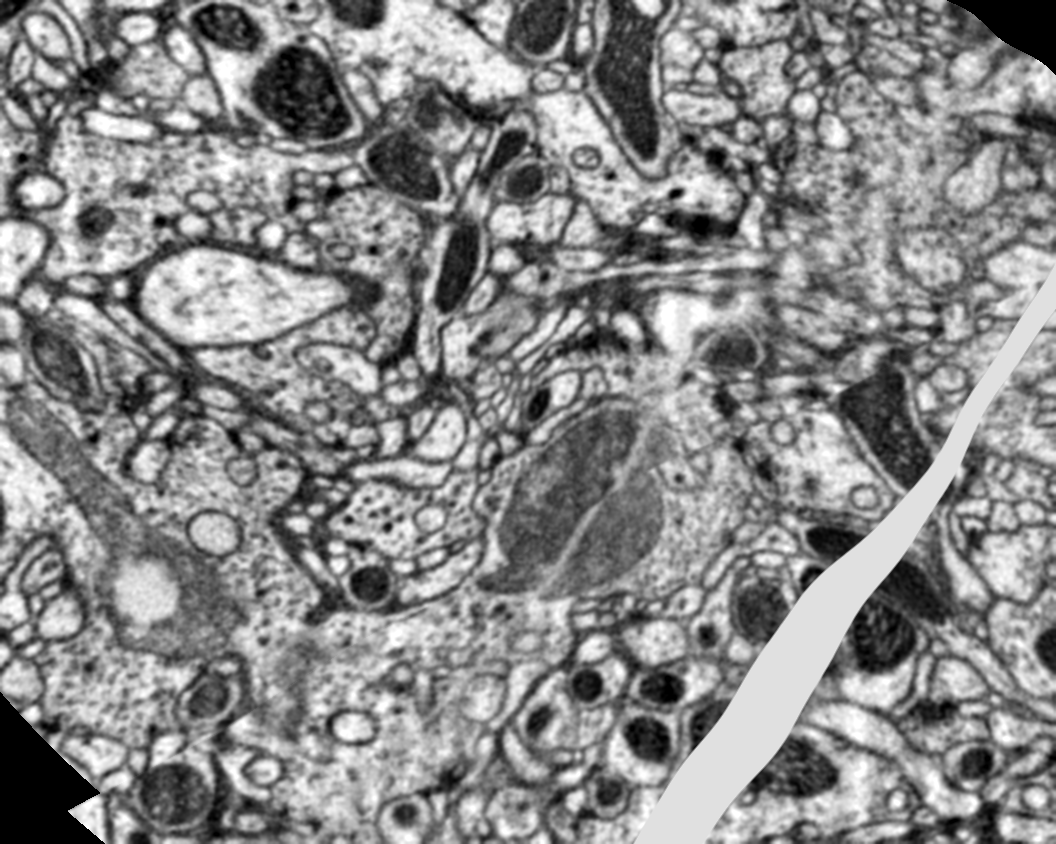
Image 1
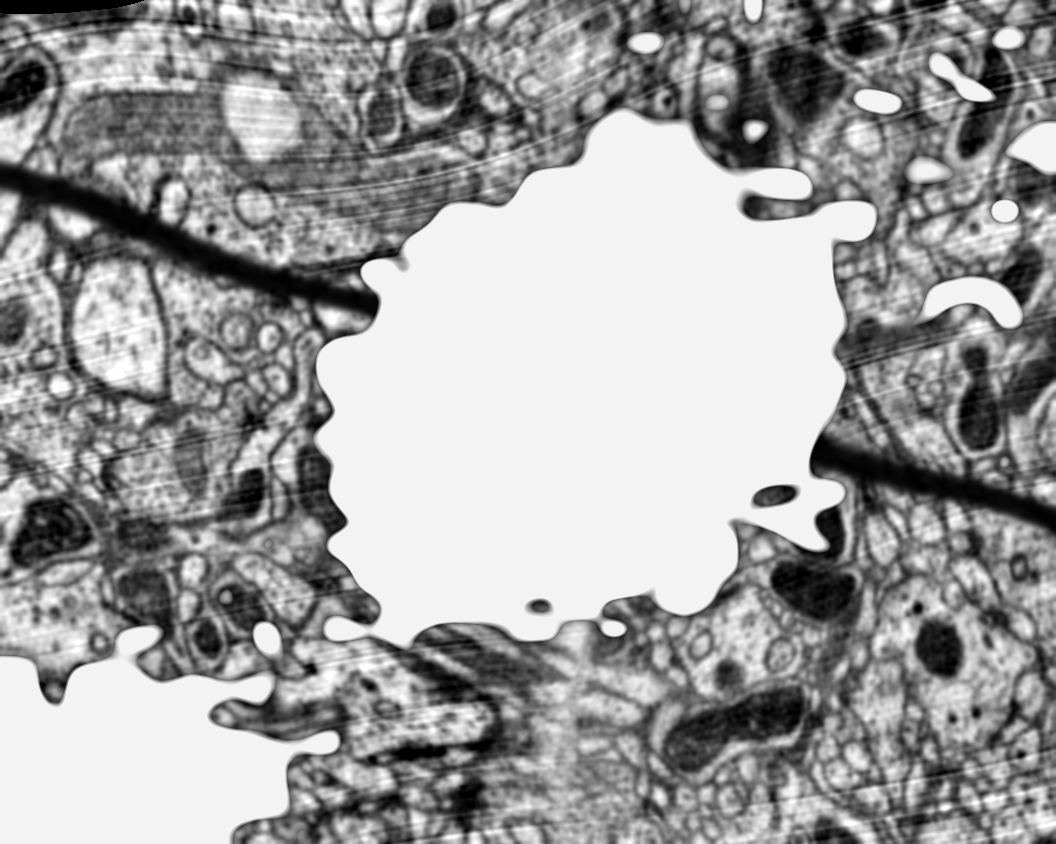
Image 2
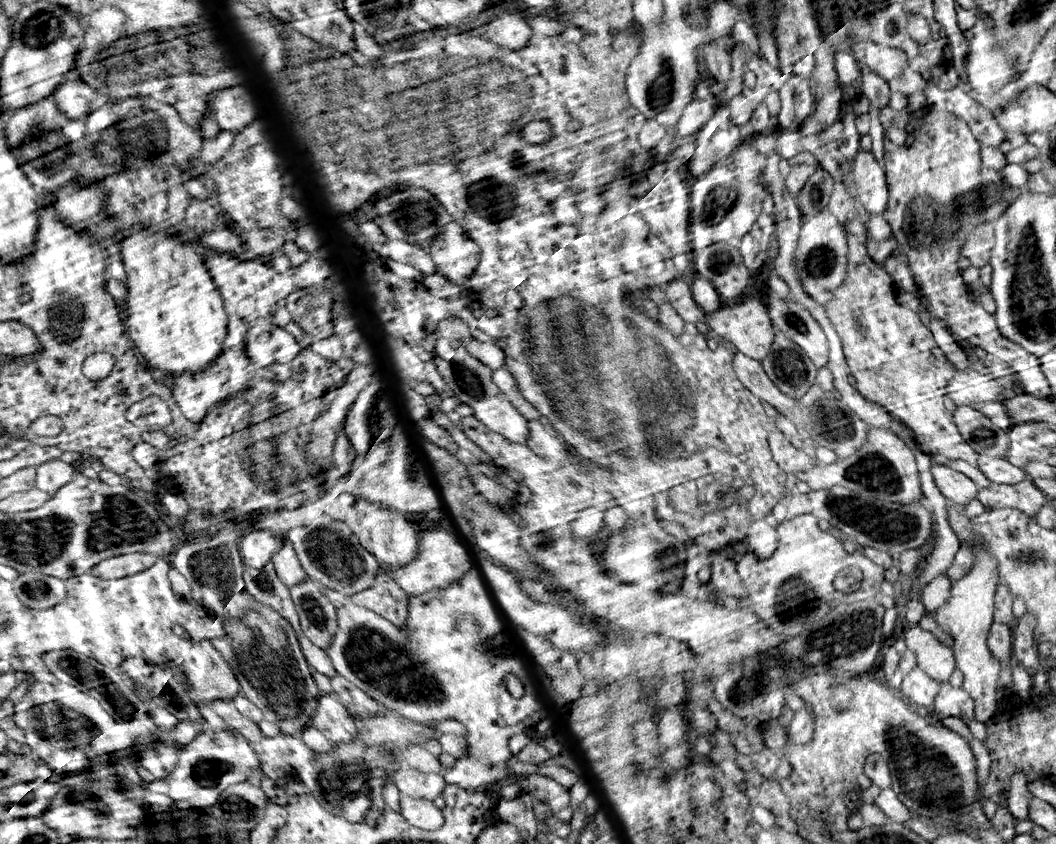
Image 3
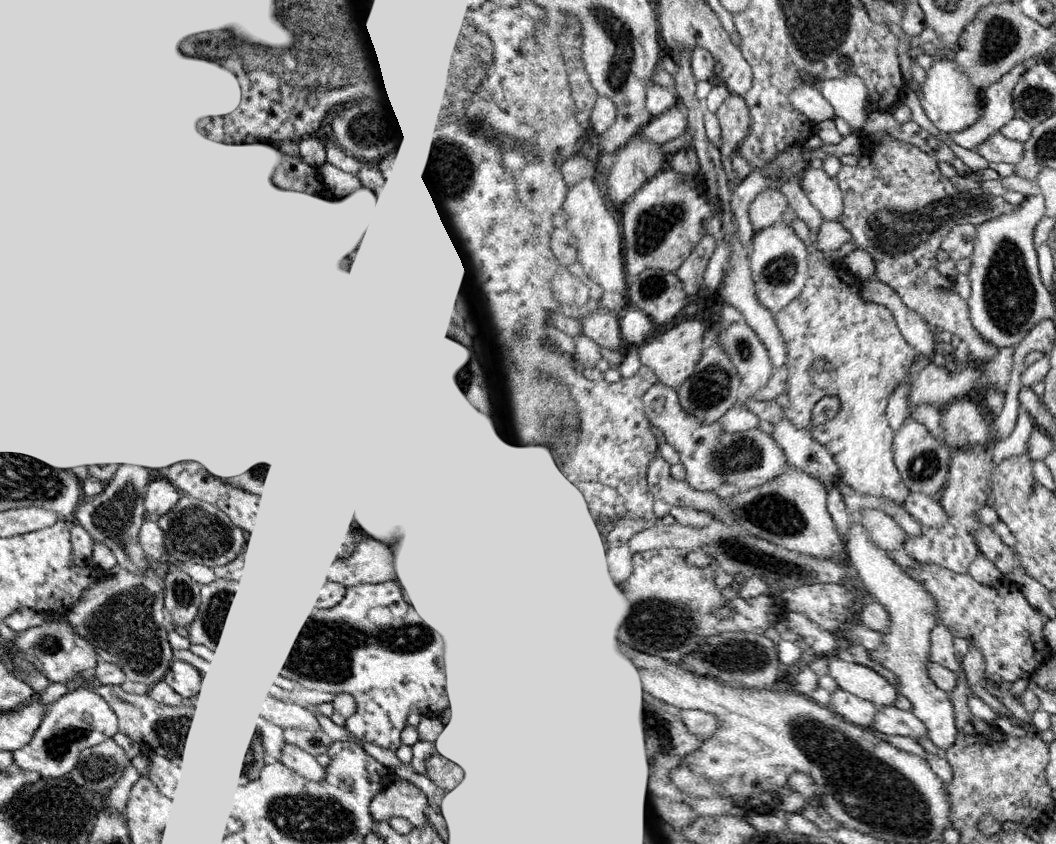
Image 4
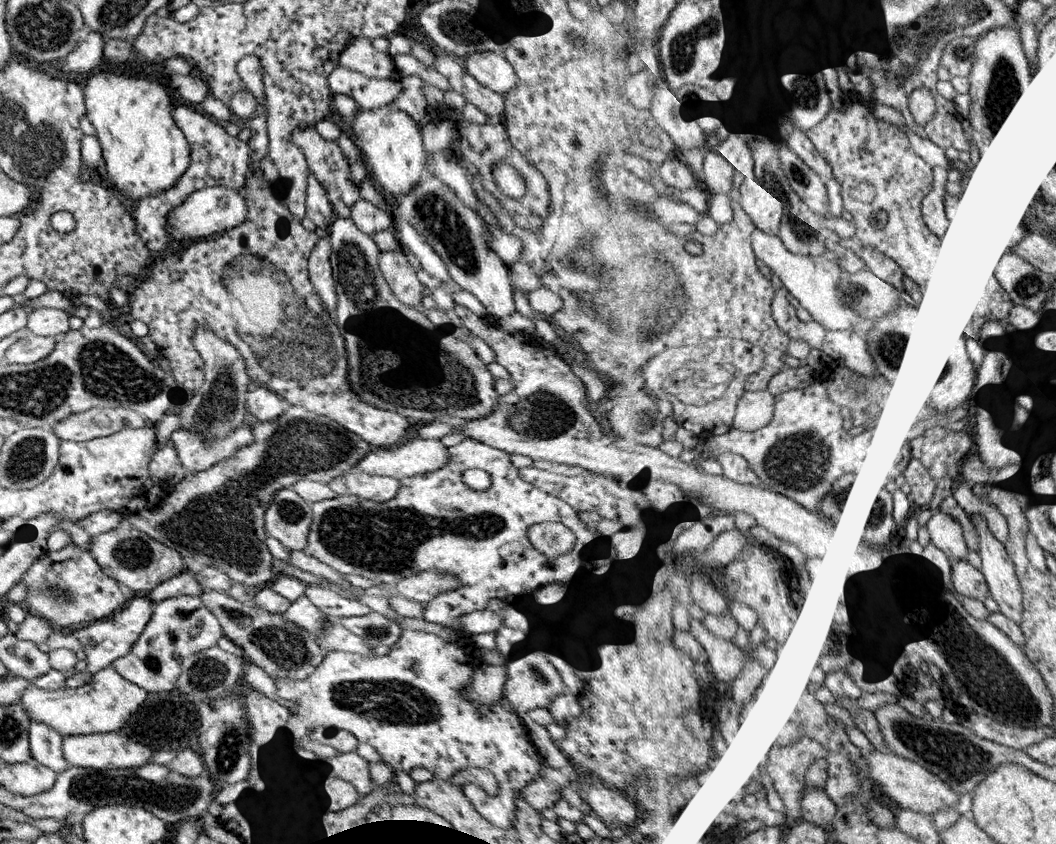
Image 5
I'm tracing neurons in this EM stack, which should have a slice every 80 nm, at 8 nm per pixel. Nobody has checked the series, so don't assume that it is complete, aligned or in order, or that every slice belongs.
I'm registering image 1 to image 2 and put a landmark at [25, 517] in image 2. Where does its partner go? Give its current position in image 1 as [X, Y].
[273, 96]

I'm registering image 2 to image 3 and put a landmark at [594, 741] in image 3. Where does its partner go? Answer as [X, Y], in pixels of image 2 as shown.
[538, 759]

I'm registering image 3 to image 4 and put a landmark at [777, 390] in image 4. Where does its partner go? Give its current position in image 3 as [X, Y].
[847, 373]

